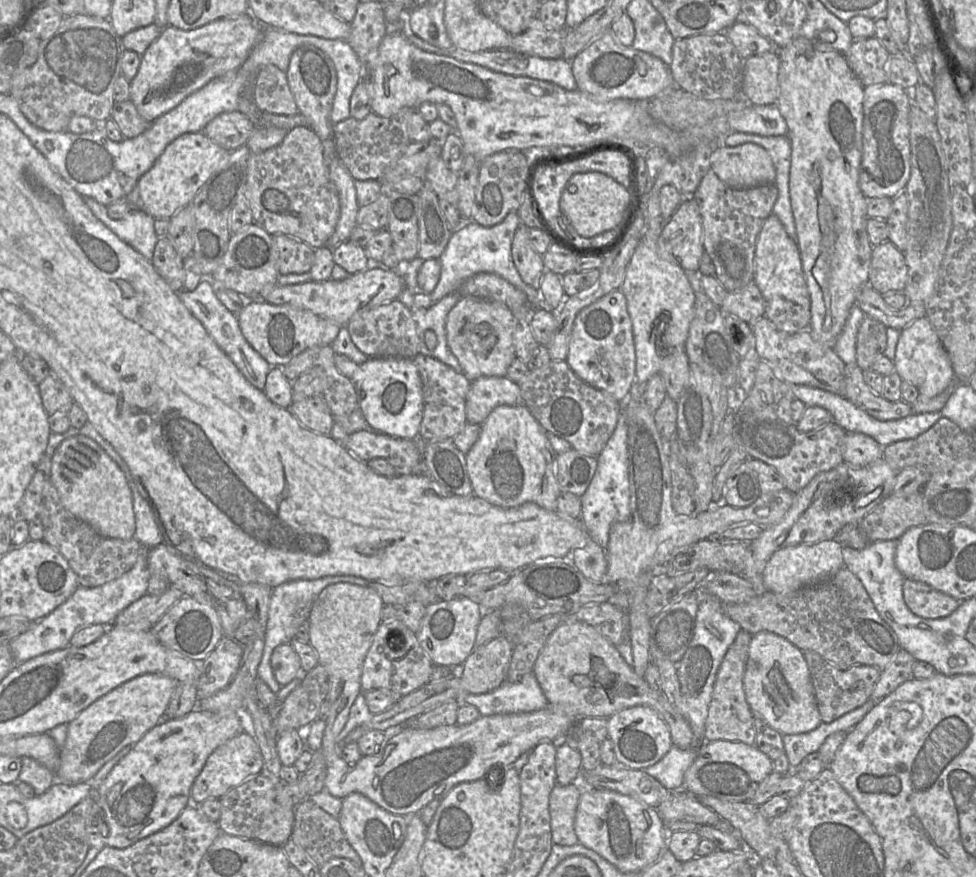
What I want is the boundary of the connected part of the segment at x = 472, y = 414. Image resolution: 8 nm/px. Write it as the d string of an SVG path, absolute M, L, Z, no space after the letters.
M479 377L470 383L466 399L466 419L469 424L481 425L498 406L522 405L518 384L507 377Z

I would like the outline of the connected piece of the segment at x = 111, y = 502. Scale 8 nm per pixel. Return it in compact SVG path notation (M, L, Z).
M74 436L59 445L51 460L50 482L56 488L64 508L87 523L98 535L121 540L134 538L132 495L125 476L92 439Z

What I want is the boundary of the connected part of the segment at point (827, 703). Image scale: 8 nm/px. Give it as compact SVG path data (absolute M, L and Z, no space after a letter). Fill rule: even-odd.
M803 651L803 655L810 672L819 714L824 723L830 723L864 705L880 676L881 670L873 666L855 665L846 670L840 670L813 651Z

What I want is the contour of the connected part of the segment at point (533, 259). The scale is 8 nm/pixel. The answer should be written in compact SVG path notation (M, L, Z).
M520 224L512 241L511 255L521 279L531 287L539 289L546 268L542 255L531 245L529 228Z

